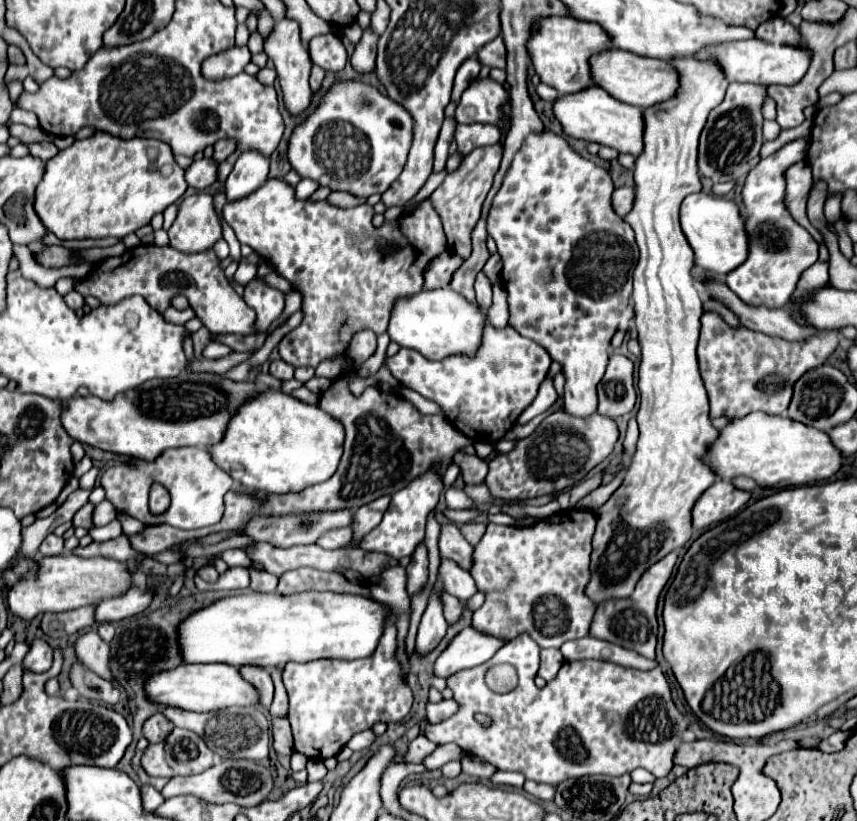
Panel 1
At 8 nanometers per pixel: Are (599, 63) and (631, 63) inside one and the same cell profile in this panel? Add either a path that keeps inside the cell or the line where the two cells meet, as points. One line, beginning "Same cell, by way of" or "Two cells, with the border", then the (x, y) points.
Same cell, by way of (615, 66)

